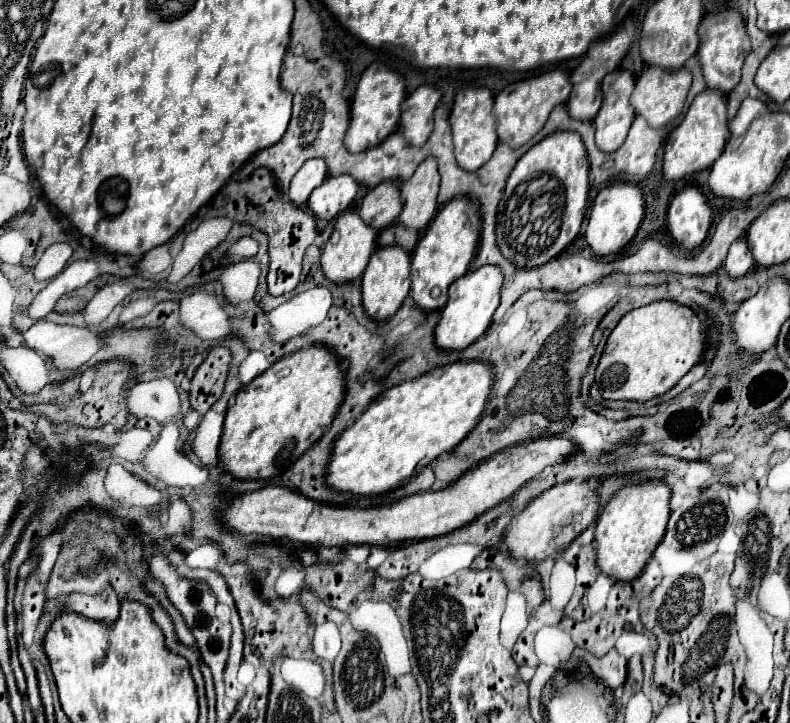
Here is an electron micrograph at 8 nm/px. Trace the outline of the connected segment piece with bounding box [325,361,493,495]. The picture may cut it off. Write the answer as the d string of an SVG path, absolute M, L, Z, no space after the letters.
M457 361L451 365L437 367L411 381L403 381L377 395L361 413L361 417L353 425L349 425L349 429L345 429L345 433L341 433L341 437L335 441L325 475L327 485L331 489L337 489L339 493L349 495L383 495L397 489L415 473L419 473L425 465L437 459L441 453L453 451L473 431L489 401L491 385L493 369L489 363Z

